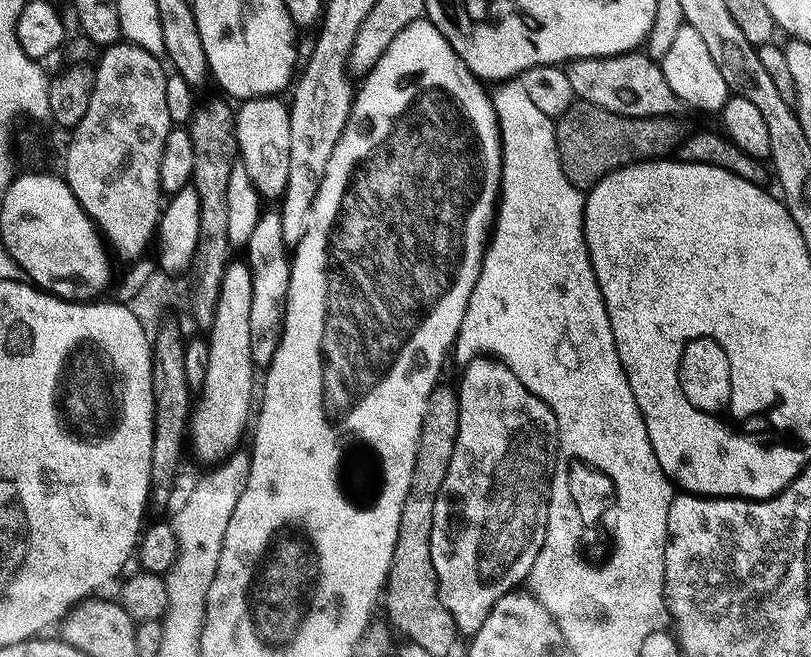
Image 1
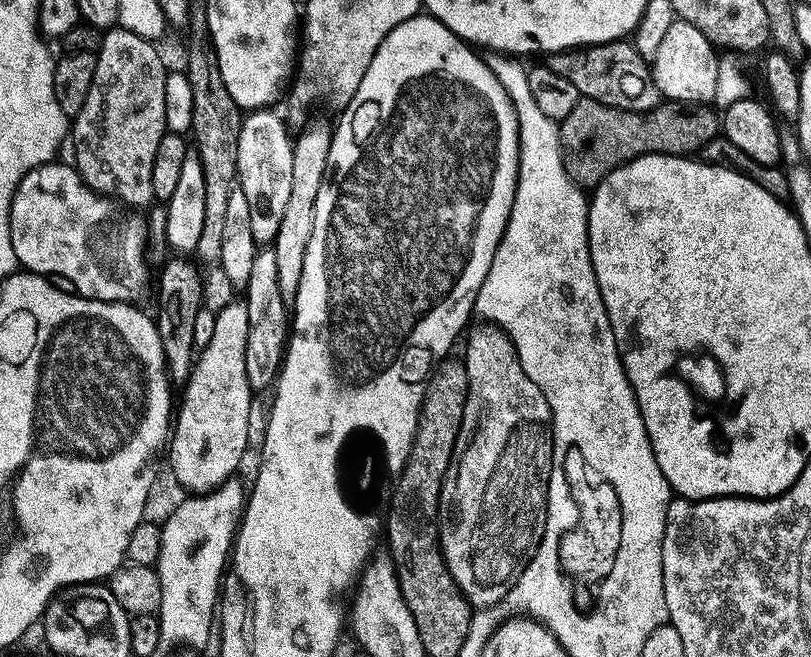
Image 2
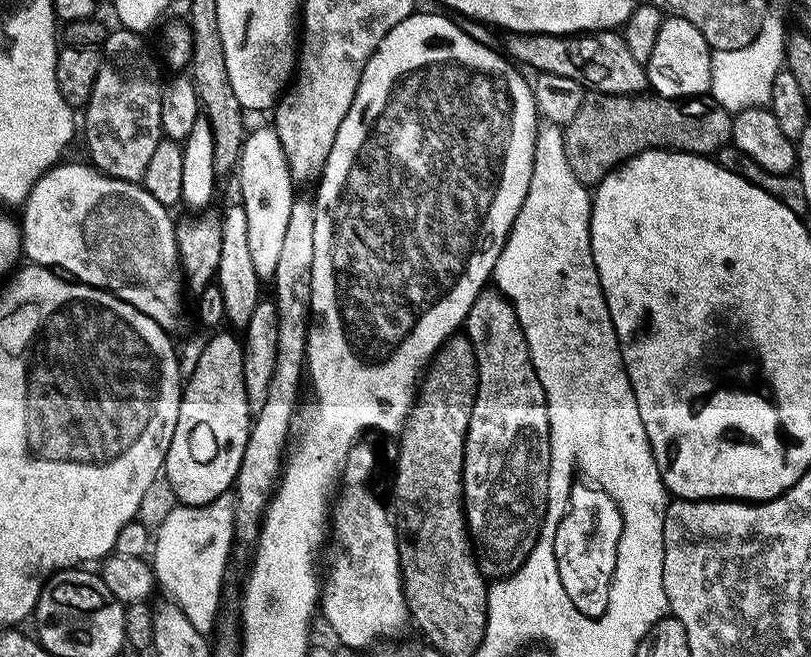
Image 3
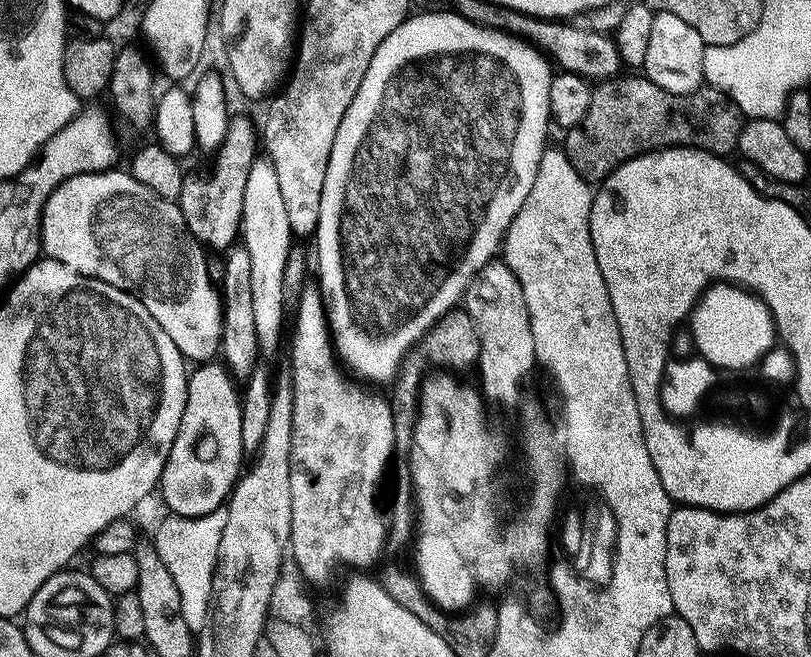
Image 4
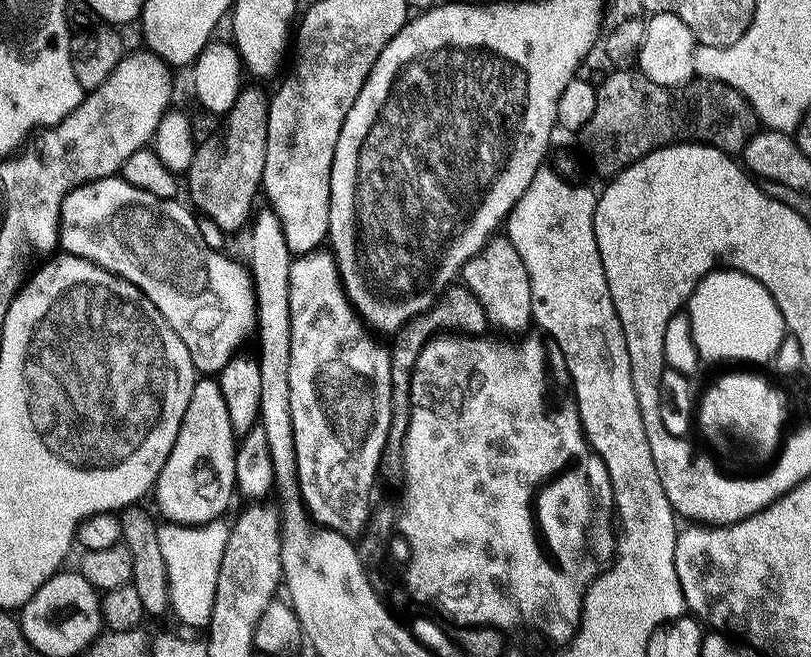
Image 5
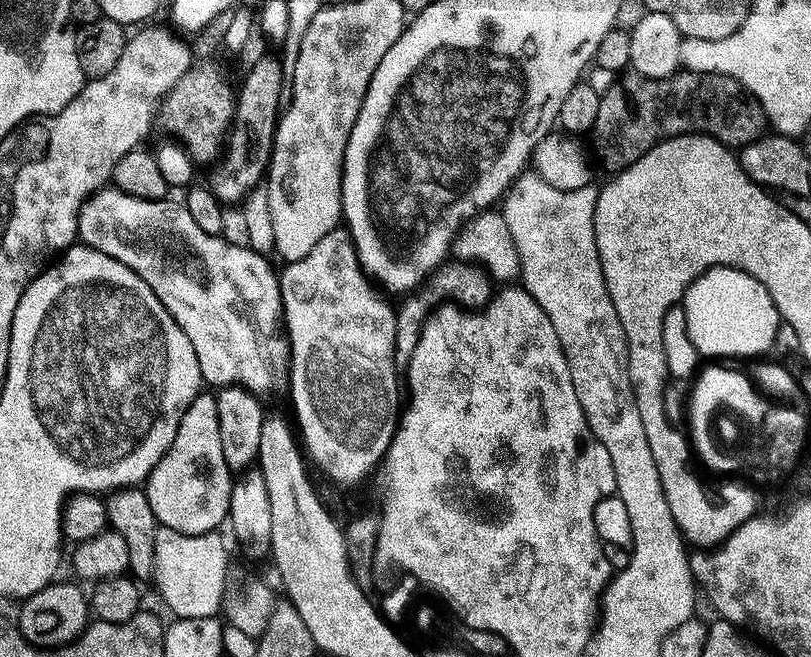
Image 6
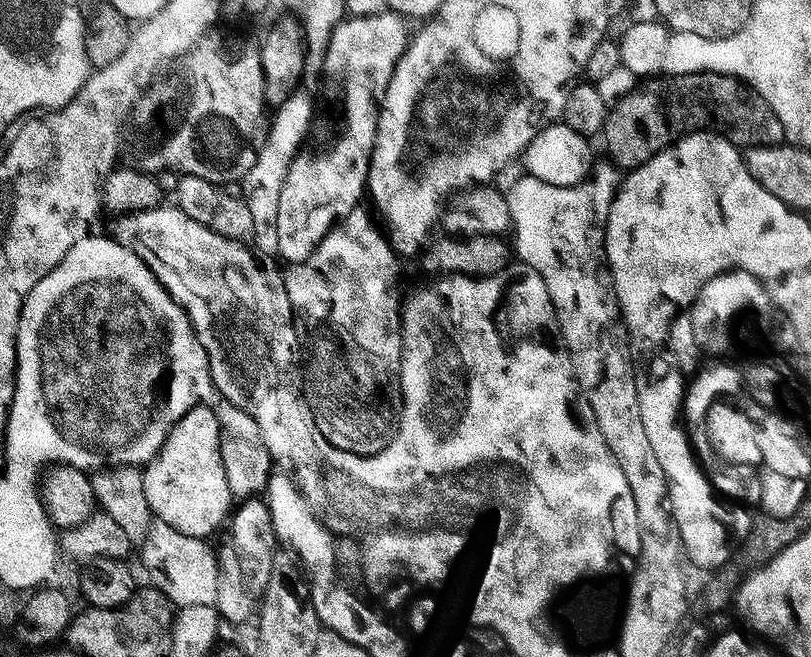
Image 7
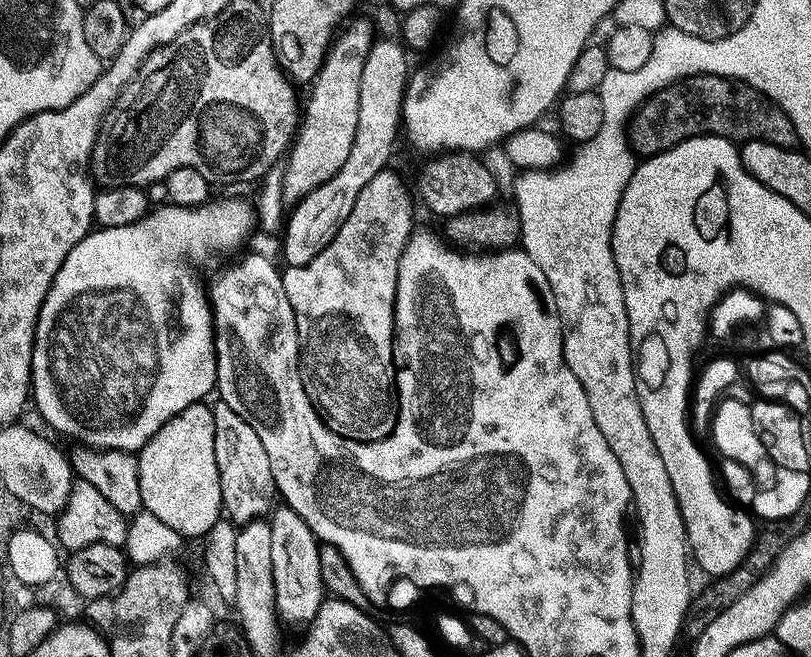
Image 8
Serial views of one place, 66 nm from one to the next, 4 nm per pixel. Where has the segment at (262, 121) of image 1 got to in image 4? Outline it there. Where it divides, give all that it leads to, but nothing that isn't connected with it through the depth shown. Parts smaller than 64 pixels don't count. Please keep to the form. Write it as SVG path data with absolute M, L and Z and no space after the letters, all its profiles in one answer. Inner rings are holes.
M267 158L257 159L250 170L240 235L243 248L250 254L250 292L254 298L254 326L258 330L260 352L276 356L280 352L280 343L286 340L284 303L290 300L286 290L286 262L294 251L294 237L290 214L286 214L286 201L282 198L282 186L278 186L278 174Z

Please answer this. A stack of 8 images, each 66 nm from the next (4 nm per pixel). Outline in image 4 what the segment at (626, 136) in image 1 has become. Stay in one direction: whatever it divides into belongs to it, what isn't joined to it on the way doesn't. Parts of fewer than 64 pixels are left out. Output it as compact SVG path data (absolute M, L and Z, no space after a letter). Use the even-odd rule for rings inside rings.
M628 75L632 76L606 80L593 87L590 114L586 114L581 124L567 133L568 141L562 144L574 170L589 184L599 186L626 162L653 152L662 152L665 148L696 148L700 152L721 158L731 157L731 152L735 153L739 149L746 117L726 93L718 88L705 86L691 92L689 96L675 96L643 75Z

